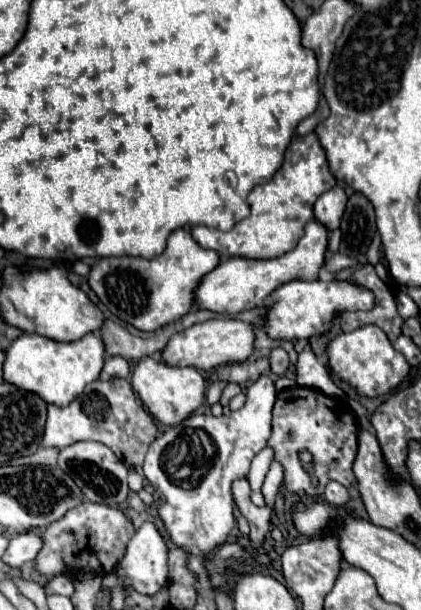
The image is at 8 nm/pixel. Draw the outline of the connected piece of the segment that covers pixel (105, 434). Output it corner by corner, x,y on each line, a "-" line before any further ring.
114,378
110,382
96,380
88,384
86,390
68,406
50,404
42,446
54,446
62,450
80,440
96,440
106,444
128,468
138,470
156,434
158,424
148,414
148,410
136,400
130,382
124,378

